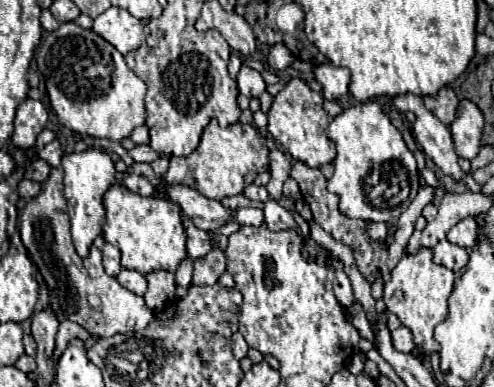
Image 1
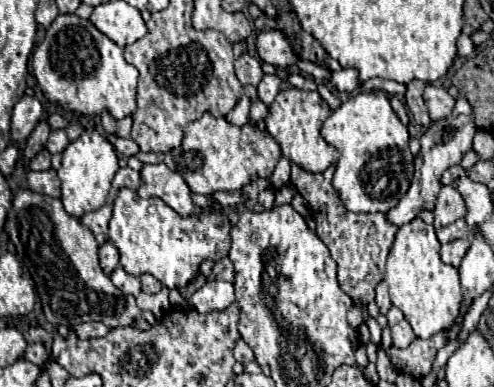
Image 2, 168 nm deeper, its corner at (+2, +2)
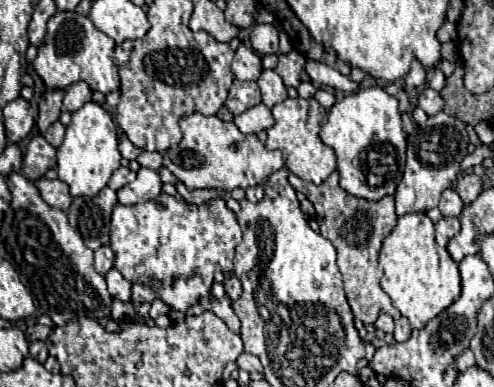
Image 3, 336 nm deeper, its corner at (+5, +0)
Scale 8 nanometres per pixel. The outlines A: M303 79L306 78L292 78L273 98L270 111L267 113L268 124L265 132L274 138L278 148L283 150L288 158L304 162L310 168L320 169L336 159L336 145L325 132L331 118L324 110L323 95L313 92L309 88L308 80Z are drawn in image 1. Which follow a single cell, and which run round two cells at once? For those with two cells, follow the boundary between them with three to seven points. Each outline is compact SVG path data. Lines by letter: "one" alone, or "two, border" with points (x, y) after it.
A: one

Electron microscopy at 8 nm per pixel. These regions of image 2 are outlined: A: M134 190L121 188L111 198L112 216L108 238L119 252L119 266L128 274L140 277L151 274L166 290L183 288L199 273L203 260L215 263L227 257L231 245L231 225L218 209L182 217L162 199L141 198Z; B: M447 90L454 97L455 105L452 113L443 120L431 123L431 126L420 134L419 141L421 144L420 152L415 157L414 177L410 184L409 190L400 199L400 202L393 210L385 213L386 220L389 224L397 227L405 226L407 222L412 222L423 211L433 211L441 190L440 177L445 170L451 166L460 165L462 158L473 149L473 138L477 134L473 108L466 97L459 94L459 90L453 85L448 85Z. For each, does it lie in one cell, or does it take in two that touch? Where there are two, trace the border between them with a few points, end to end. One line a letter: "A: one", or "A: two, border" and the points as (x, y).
A: one
B: one

